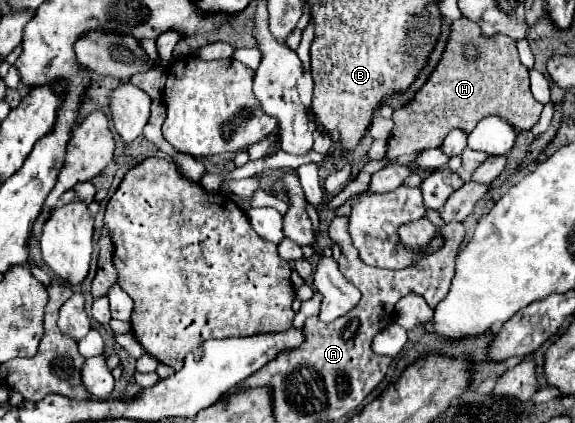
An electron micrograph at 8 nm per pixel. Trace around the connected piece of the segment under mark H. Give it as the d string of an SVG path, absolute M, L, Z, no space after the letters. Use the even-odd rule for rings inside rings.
M462 18L452 24L452 34L446 46L446 52L442 54L440 64L428 78L428 82L422 86L422 90L414 96L414 100L398 110L394 110L394 130L388 138L388 152L382 160L370 160L364 164L360 174L350 180L342 192L338 192L334 198L330 198L324 208L336 210L344 202L348 202L356 194L364 194L370 188L370 178L374 172L382 170L390 162L394 162L402 154L412 154L428 148L442 146L442 140L452 128L462 128L466 134L474 130L478 120L482 116L502 116L514 128L518 130L530 130L542 112L542 104L534 100L530 92L530 80L528 70L522 66L516 42L508 36L490 36L486 38L475 22ZM468 42L474 42L478 46L478 56L474 60L466 60L464 46Z

